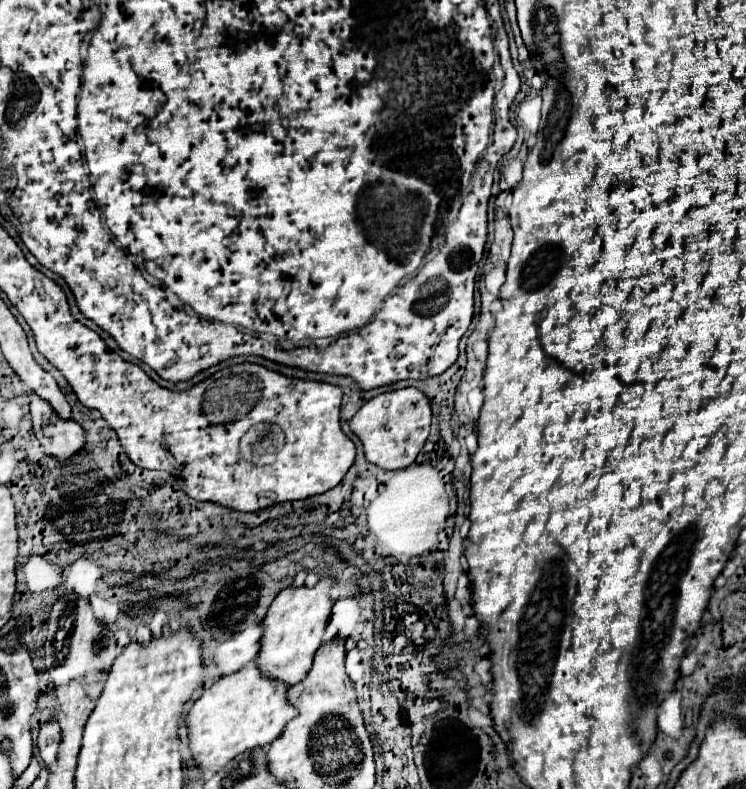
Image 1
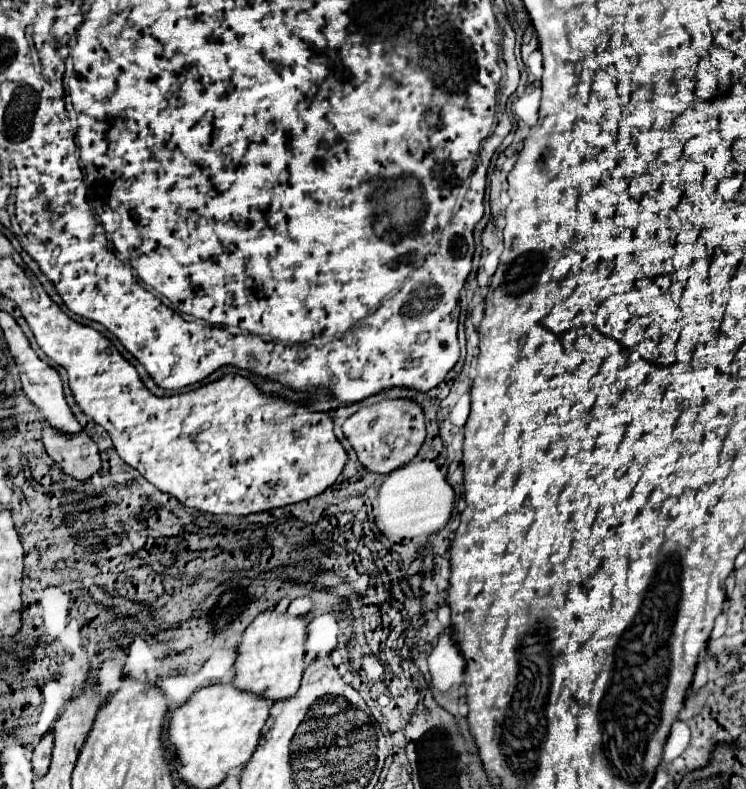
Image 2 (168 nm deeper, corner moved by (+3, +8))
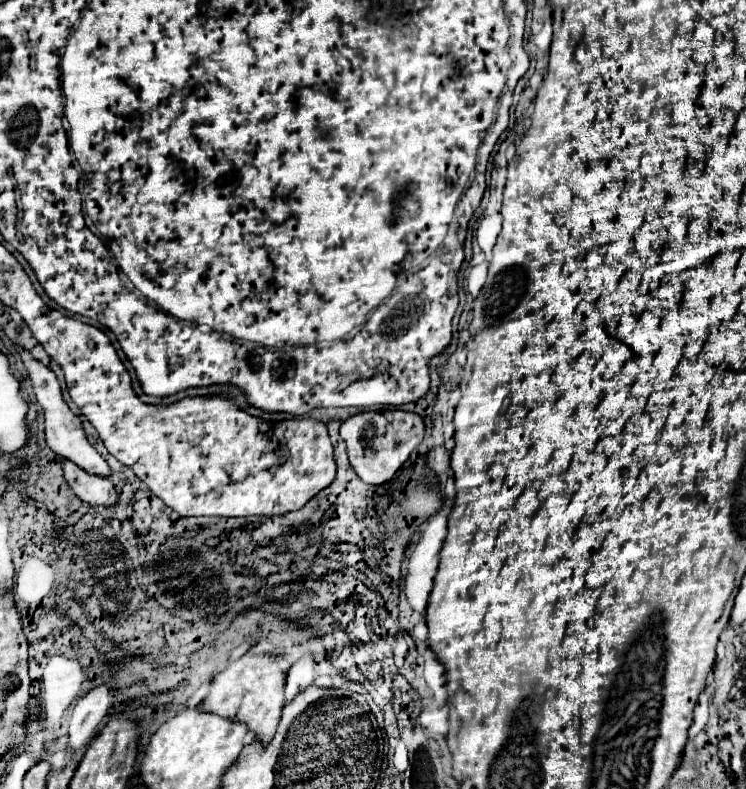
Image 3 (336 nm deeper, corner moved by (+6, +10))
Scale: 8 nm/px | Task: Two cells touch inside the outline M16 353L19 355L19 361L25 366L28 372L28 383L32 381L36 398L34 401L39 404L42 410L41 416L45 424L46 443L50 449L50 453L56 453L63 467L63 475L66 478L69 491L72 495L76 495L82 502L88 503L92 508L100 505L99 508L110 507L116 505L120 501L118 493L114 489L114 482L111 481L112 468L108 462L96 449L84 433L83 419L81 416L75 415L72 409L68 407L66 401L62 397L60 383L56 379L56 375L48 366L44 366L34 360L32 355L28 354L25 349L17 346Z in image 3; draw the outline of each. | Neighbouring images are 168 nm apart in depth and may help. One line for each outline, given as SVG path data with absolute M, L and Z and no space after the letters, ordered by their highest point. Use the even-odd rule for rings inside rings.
M17 346L16 353L19 355L19 361L25 366L28 372L28 383L32 381L32 387L34 387L34 393L36 398L33 397L34 401L39 404L42 410L41 416L45 424L45 437L46 443L50 449L50 453L56 453L58 460L67 460L75 463L80 470L86 471L90 475L100 476L100 478L110 478L112 475L112 468L109 467L108 462L96 449L84 433L83 419L81 416L75 415L72 409L68 407L66 401L62 397L62 390L60 383L56 379L56 375L52 372L48 366L44 366L34 360L32 355L28 354L25 349Z
M60 460L60 463L70 493L76 495L82 502L88 503L92 508L100 505L99 508L103 509L116 505L120 501L114 489L114 482L110 478L90 475L80 470L80 467L77 467L72 461Z

